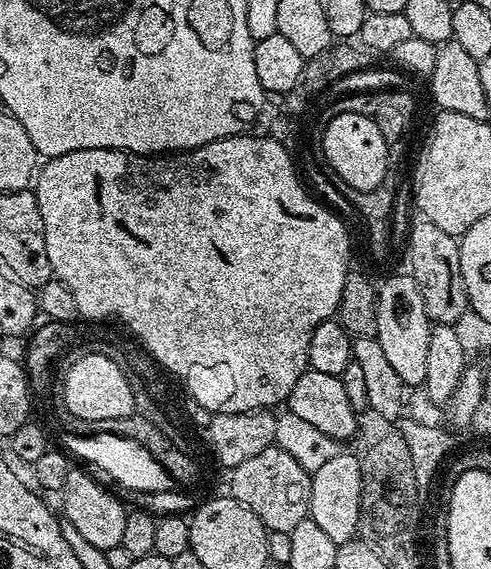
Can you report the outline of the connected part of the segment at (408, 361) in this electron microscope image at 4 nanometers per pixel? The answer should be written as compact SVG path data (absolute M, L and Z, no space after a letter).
M410 275L389 277L380 282L377 291L377 335L379 347L387 355L391 367L406 387L424 386L427 375L427 339L431 322L423 307L423 298Z

